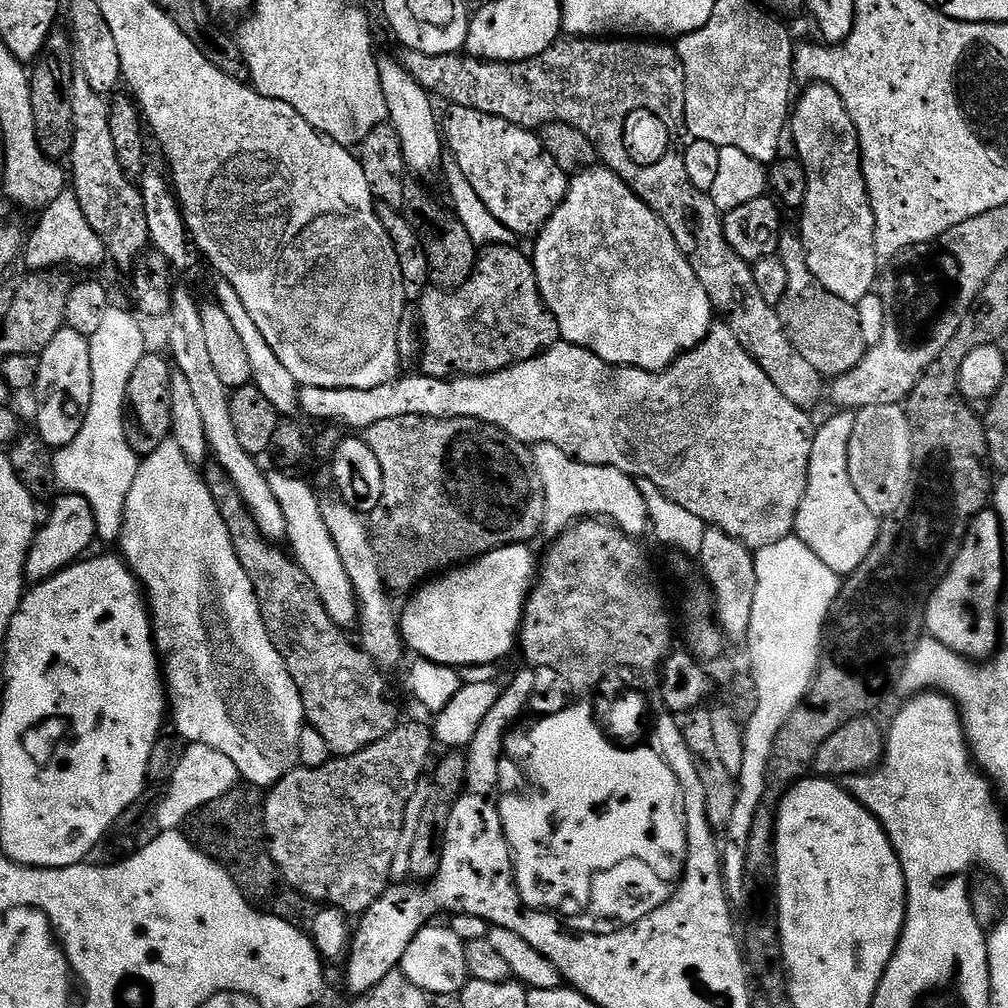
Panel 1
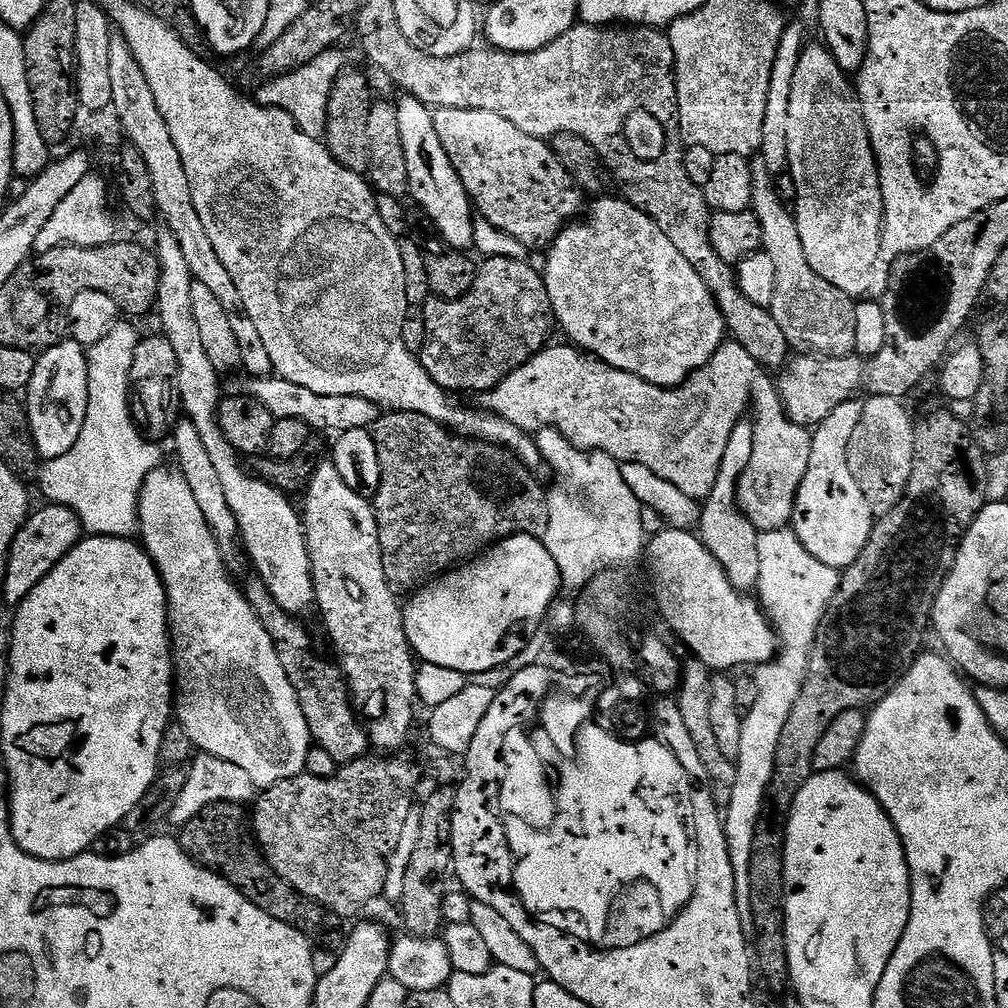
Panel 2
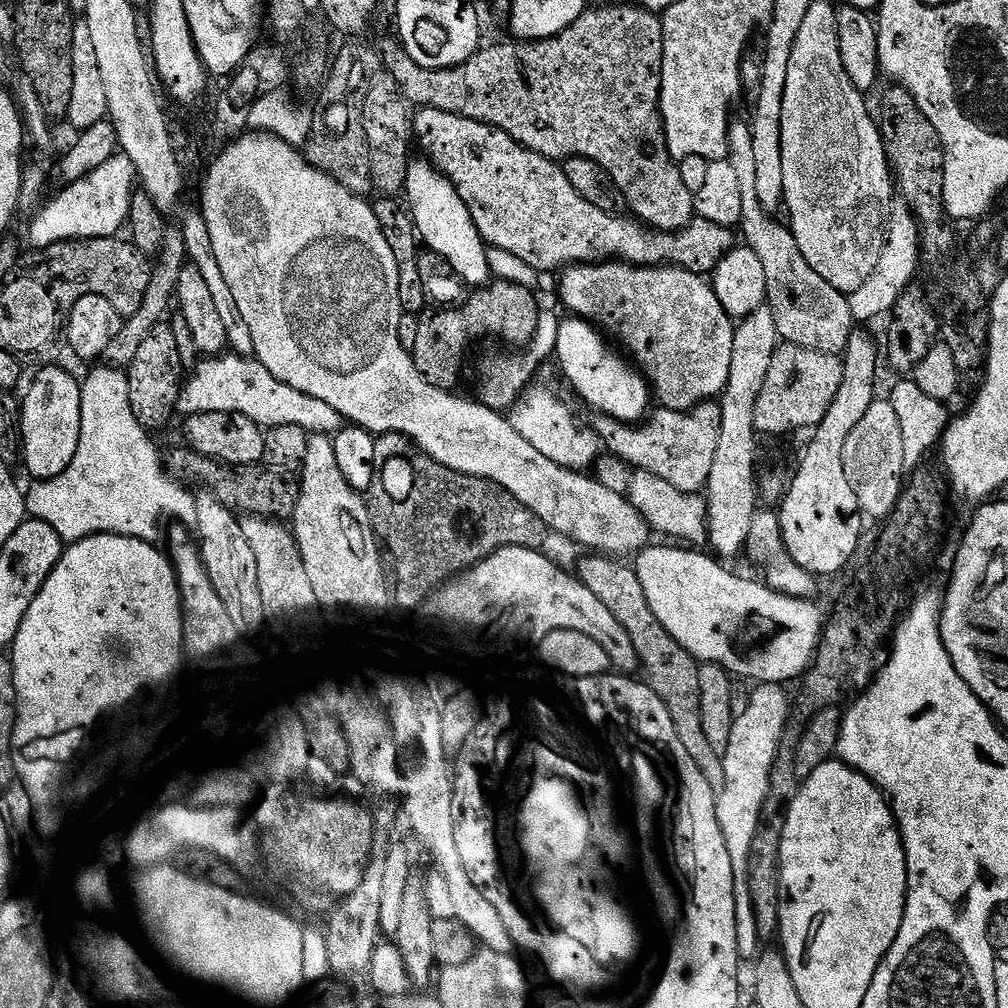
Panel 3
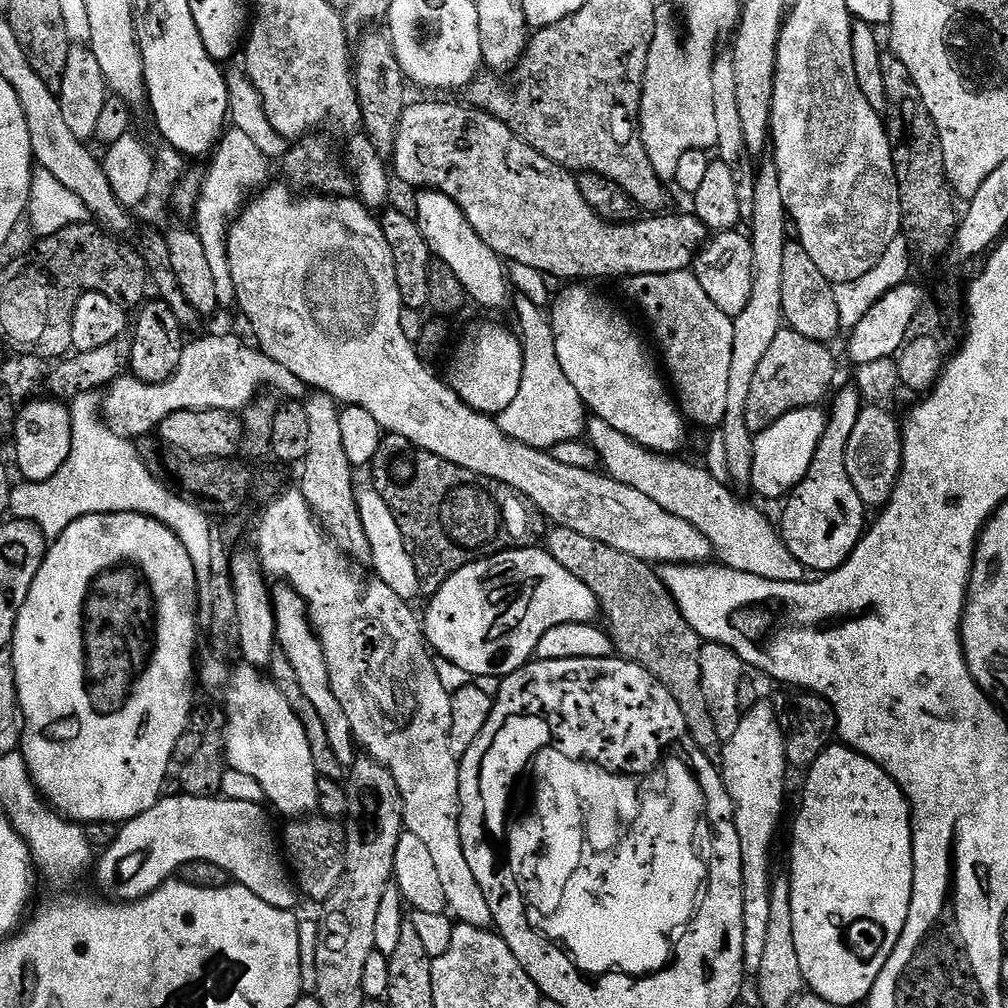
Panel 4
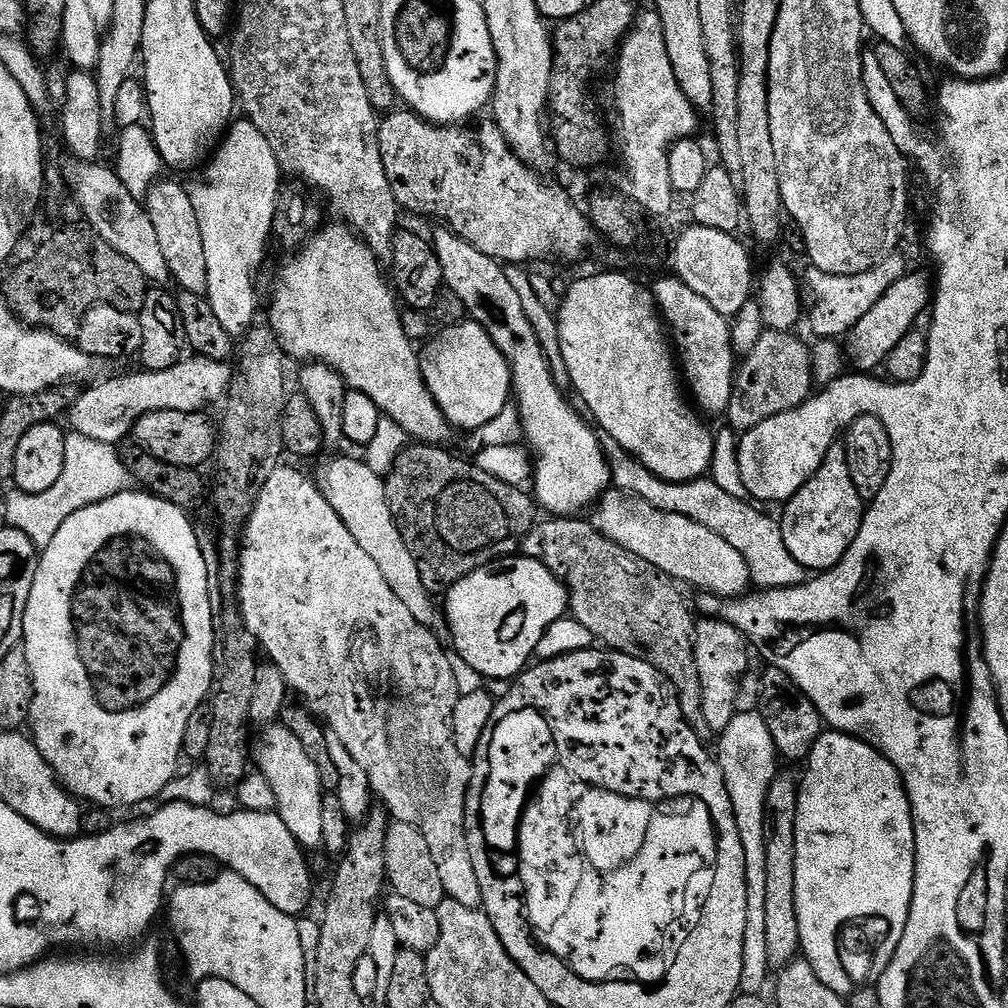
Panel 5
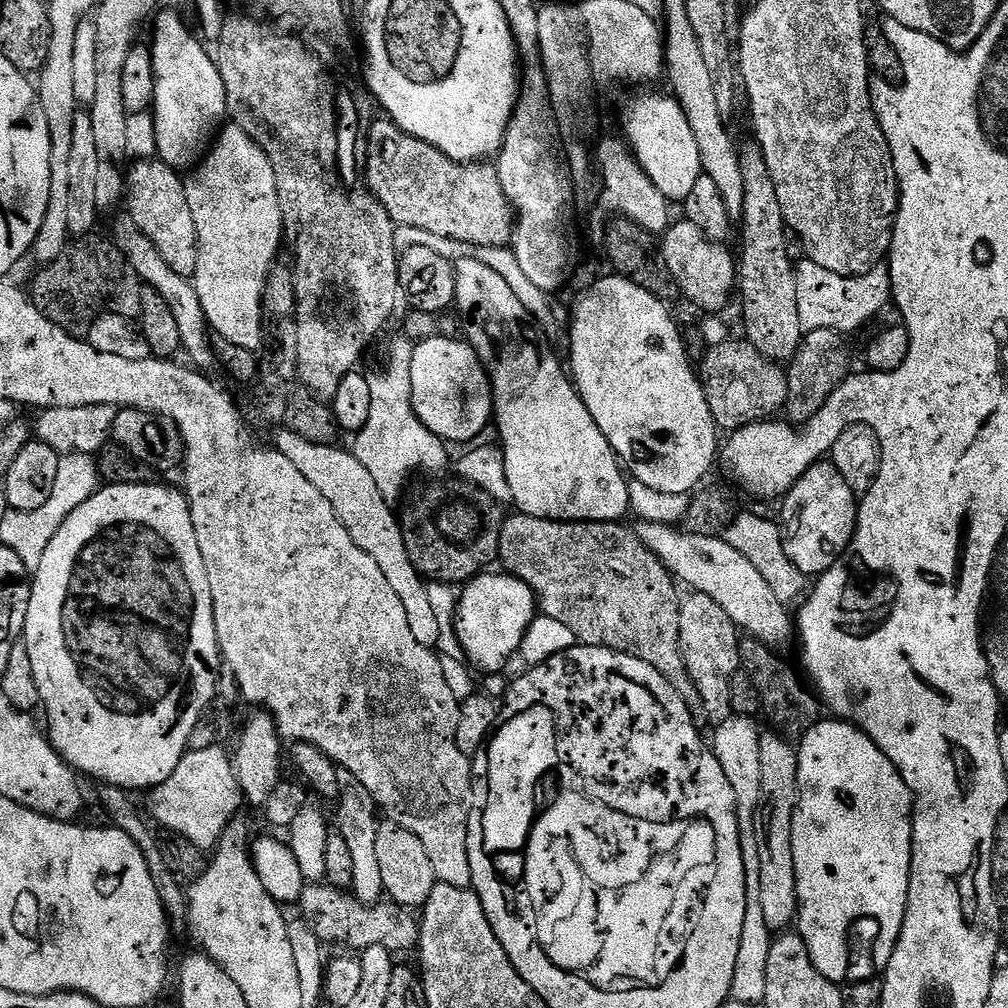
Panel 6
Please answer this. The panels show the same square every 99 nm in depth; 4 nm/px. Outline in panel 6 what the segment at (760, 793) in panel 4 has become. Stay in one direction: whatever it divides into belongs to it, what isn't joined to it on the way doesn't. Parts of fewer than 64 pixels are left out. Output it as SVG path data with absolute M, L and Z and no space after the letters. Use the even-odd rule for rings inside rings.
M733 714L726 722L715 725L716 737L710 740L710 747L716 753L722 771L725 772L730 786L734 786L736 809L740 819L743 872L746 874L746 918L742 921L742 942L738 942L738 959L734 965L731 999L746 1002L749 1006L763 1005L766 998L766 962L770 959L770 946L774 939L774 933L766 926L758 878L756 811L760 805L760 791L762 790L762 762L758 755L762 729L755 724L756 722L753 717Z

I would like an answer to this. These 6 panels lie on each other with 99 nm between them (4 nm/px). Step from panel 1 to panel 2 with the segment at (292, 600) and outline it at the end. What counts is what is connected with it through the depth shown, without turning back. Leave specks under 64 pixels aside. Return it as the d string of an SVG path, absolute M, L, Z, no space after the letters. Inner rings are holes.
M252 578L248 588L246 584L246 595L254 614L258 614L258 618L266 626L266 630L278 650L278 658L282 658L282 670L286 670L286 678L290 678L290 682L298 694L298 702L302 706L302 714L306 714L306 726L310 730L315 747L326 750L326 754L330 754L330 758L334 758L337 765L340 766L347 764L350 760L361 759L370 748L368 734L364 730L363 723L358 719L356 711L352 709L352 697L348 694L348 683L345 682L339 667L331 659L323 660L322 657L312 653L312 640L308 637L307 630L299 624L301 621L297 617L291 616L289 612L282 611L272 601L271 594L259 578Z

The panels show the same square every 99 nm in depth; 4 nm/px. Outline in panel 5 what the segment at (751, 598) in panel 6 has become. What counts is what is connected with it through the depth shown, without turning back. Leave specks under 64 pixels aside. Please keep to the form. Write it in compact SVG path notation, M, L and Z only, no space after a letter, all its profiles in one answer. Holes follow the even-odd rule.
M617 490L605 492L592 514L590 522L610 542L618 542L622 550L630 550L632 556L650 562L650 566L681 585L689 584L701 588L701 593L721 598L739 598L749 591L752 575L742 554L726 538L682 514L656 509L637 496Z

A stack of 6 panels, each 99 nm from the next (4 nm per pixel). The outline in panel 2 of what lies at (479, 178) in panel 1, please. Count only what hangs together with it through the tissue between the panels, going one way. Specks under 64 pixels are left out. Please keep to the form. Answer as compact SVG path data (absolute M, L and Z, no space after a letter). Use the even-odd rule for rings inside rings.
M437 108L432 113L434 130L438 130L438 139L442 141L442 150L450 154L450 162L468 192L475 211L486 222L498 226L498 230L506 230L510 238L518 238L528 249L547 249L567 225L573 223L581 215L580 199L582 193L579 186L562 170L562 162L552 152L551 143L534 138L530 134L522 134L518 126L506 122L498 114L490 114L490 110L458 110L457 108Z

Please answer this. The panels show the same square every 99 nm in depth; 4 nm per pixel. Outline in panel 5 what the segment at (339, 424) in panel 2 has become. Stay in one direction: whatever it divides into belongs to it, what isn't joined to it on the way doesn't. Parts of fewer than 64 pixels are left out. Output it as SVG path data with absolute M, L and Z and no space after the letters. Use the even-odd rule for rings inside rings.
M195 354L189 357L189 360L177 360L173 368L166 368L161 372L138 370L129 376L118 376L114 380L88 386L93 388L85 387L70 409L71 431L94 442L116 446L127 441L133 435L139 420L154 410L200 412L215 400L223 401L232 384L233 369L222 360L211 360Z

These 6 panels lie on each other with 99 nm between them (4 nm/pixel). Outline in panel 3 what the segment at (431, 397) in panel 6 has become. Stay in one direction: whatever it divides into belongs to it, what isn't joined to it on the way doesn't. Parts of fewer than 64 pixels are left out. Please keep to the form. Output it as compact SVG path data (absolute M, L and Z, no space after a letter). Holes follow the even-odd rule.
M546 304L541 307L538 329L536 329L530 341L530 347L526 350L529 351L526 354L516 354L514 352L517 351L504 350L508 352L492 352L481 360L478 372L478 384L480 386L478 399L487 408L503 412L514 408L516 401L520 399L533 383L532 378L535 376L538 368L547 359L550 360L555 355L562 314L558 312L559 307L557 305L554 306L547 306Z

